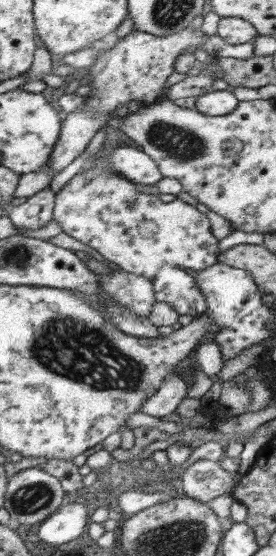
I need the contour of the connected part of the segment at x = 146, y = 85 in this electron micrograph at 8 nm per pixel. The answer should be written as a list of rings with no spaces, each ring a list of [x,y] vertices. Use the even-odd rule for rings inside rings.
[[[193,27],[168,36],[153,35],[135,29],[129,35],[118,39],[110,50],[103,51],[88,73],[90,80],[88,86],[91,92],[88,95],[87,109],[68,114],[63,122],[60,142],[57,142],[53,150],[48,167],[41,172],[23,174],[16,189],[16,197],[28,198],[49,187],[51,179],[71,165],[87,149],[93,137],[109,123],[109,114],[115,114],[121,105],[127,106],[129,101],[136,101],[141,108],[147,108],[159,103],[160,98],[165,94],[169,96],[171,87],[167,87],[167,81],[175,73],[175,63],[179,55],[183,51],[197,51],[202,47],[212,57],[214,55],[214,57],[246,60],[256,53],[256,43],[253,41],[241,45],[232,44],[218,33],[207,36],[201,29],[193,29]]]

